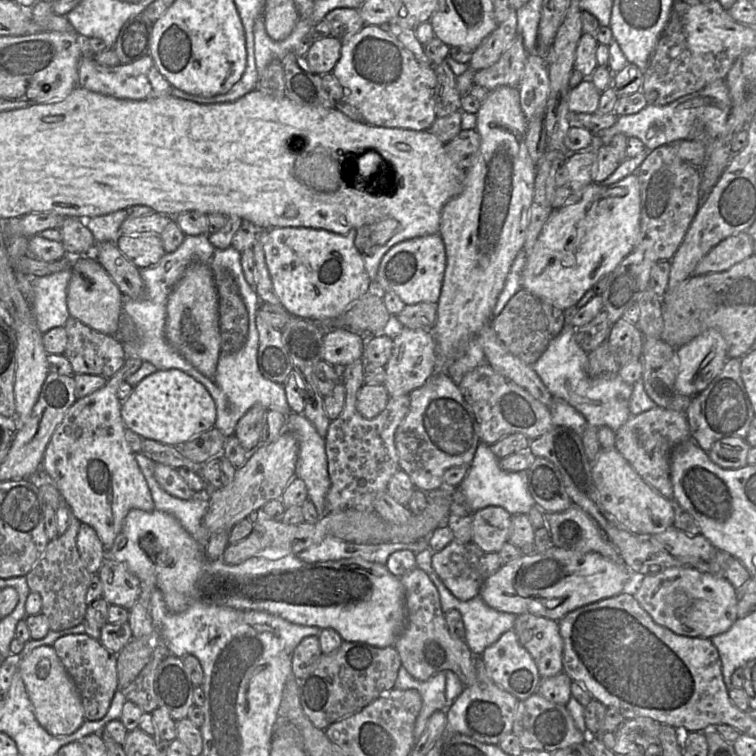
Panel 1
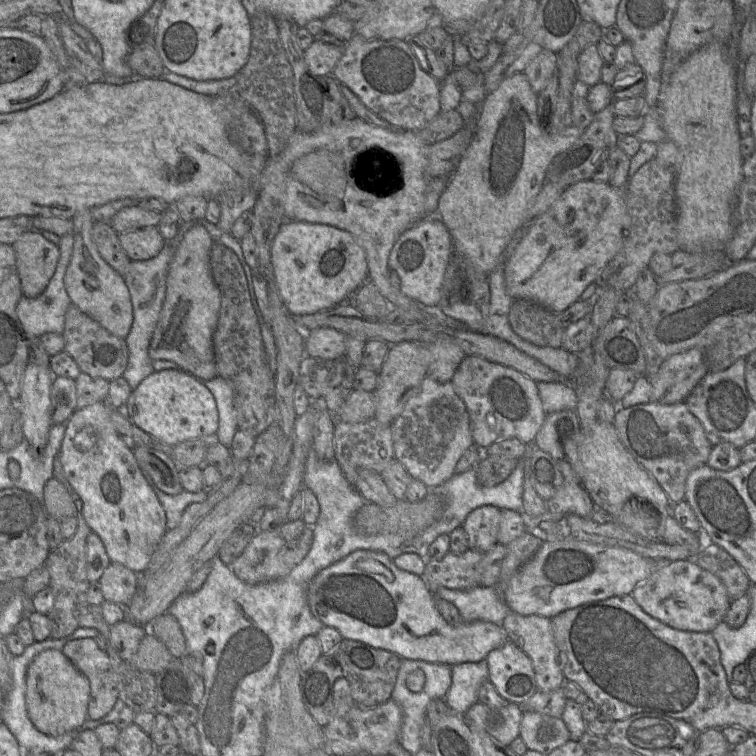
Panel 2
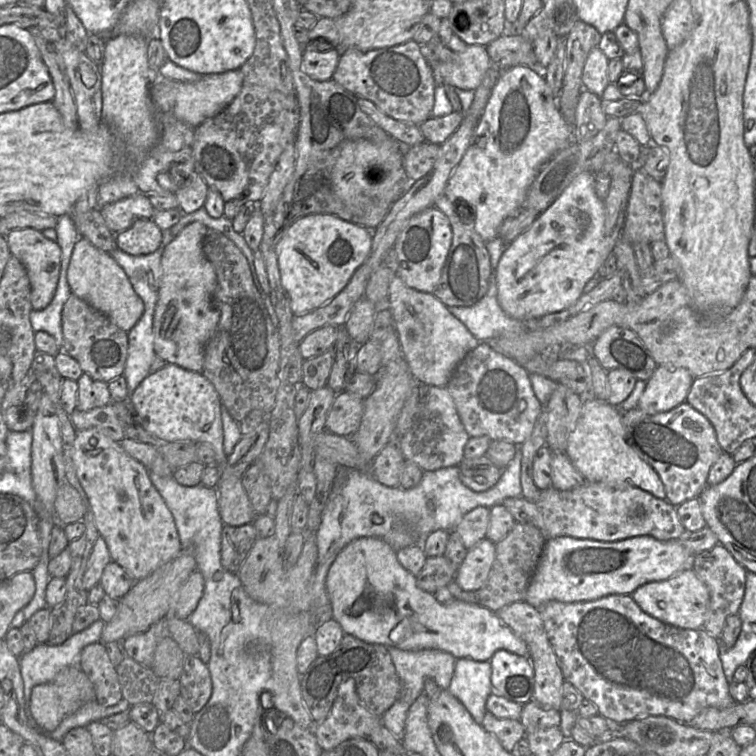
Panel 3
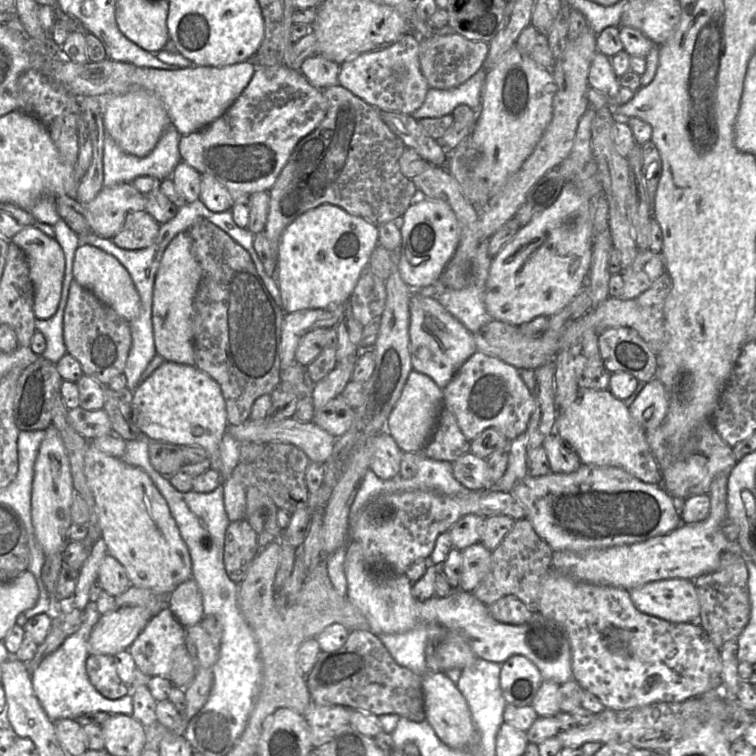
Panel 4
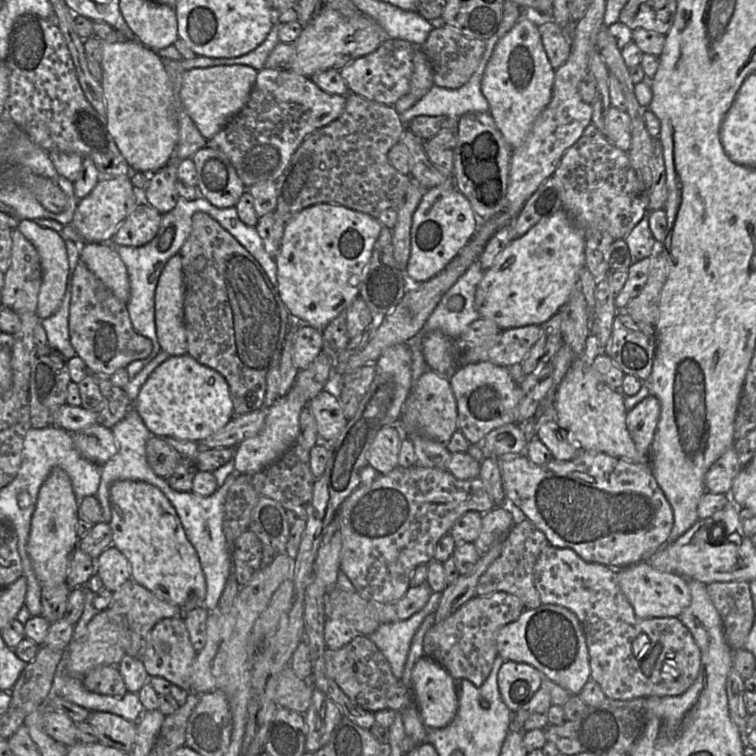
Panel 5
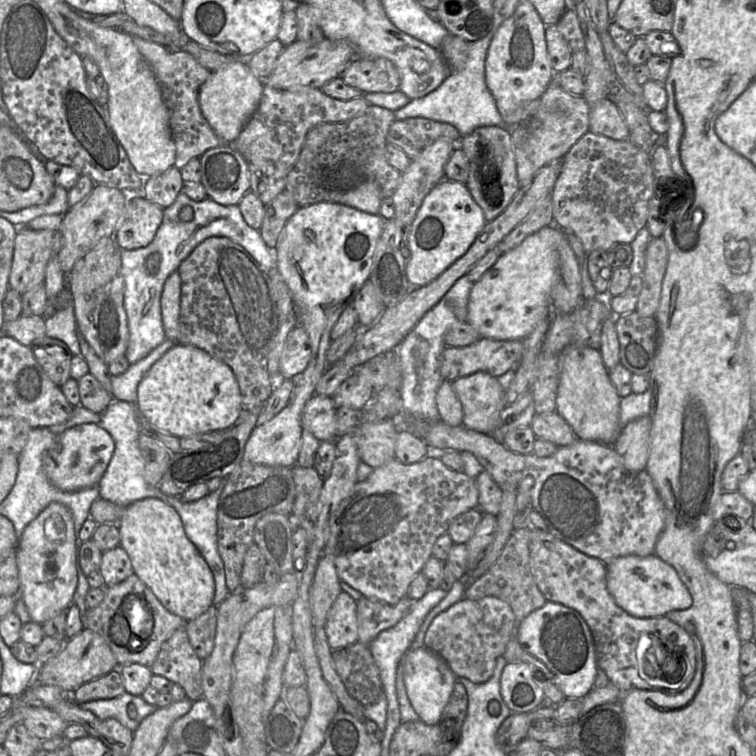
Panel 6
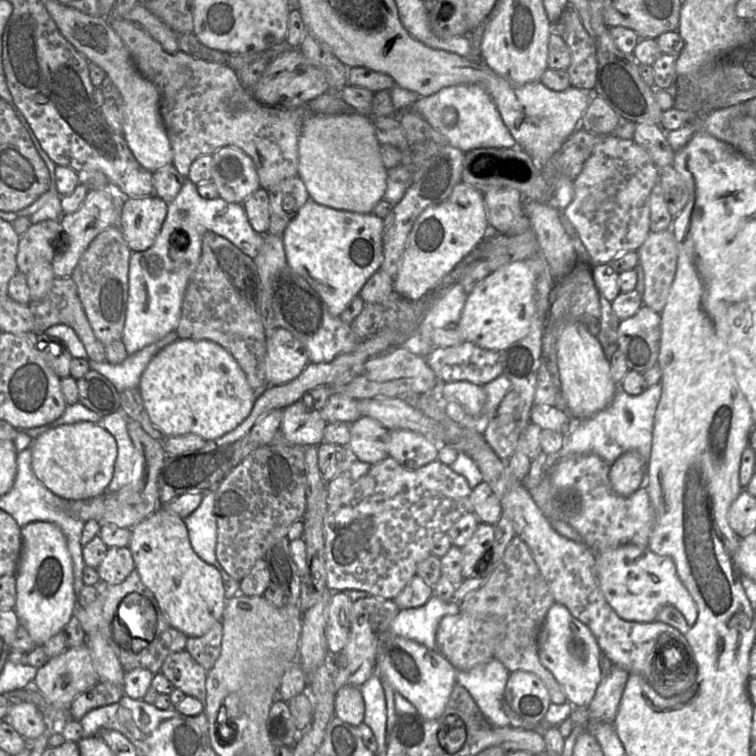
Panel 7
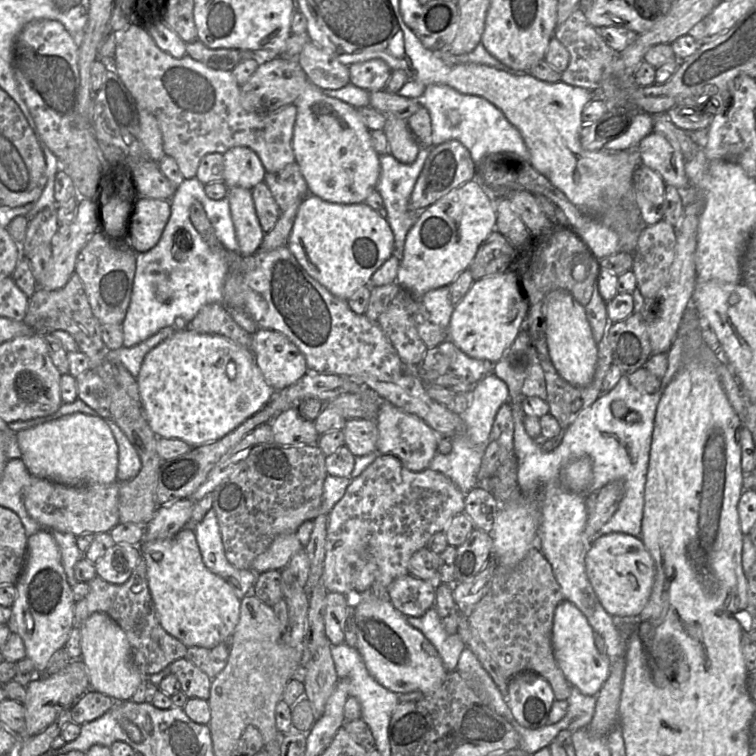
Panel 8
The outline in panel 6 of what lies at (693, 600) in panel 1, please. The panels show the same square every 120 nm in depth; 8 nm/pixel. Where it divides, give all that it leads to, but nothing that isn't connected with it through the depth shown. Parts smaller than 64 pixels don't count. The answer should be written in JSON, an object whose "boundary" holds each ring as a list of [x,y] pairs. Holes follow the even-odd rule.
{"boundary":[[[655,554],[646,557],[618,557],[607,565],[607,589],[616,604],[631,616],[653,618],[674,610],[686,610],[693,601],[676,570]]]}

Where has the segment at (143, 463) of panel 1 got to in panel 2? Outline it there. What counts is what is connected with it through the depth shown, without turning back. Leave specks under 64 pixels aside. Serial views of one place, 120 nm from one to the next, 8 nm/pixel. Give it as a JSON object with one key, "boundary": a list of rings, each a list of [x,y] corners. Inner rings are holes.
{"boundary":[[[139,466],[139,469],[165,511],[167,529],[169,530],[176,528],[180,524],[183,512],[187,506],[192,503],[201,503],[207,498],[205,490],[200,492],[187,492],[183,490],[177,495],[166,494],[155,485],[145,468]]]}

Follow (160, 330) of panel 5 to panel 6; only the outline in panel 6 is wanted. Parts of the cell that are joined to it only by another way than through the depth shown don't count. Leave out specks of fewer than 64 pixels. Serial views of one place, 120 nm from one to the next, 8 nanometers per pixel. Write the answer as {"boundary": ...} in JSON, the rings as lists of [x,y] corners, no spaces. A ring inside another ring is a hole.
{"boundary":[[[178,271],[171,273],[164,282],[160,310],[166,339],[177,343],[180,314],[181,278]]]}

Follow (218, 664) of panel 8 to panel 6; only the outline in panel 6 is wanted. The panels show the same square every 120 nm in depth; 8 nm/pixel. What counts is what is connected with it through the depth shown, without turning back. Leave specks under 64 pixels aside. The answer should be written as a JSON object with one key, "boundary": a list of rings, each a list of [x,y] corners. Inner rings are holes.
{"boundary":[[[210,606],[197,618],[186,622],[186,632],[197,656],[204,660],[213,651],[217,627],[217,609]]]}

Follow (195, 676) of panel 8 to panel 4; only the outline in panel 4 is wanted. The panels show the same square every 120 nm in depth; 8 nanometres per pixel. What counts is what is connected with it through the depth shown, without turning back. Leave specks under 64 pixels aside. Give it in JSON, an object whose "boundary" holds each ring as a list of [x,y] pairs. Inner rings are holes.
{"boundary":[[[168,607],[162,609],[158,614],[151,618],[140,635],[134,640],[128,651],[131,653],[136,667],[144,674],[154,677],[167,677],[172,668],[172,653],[181,646],[185,645],[186,628],[176,619]]]}

